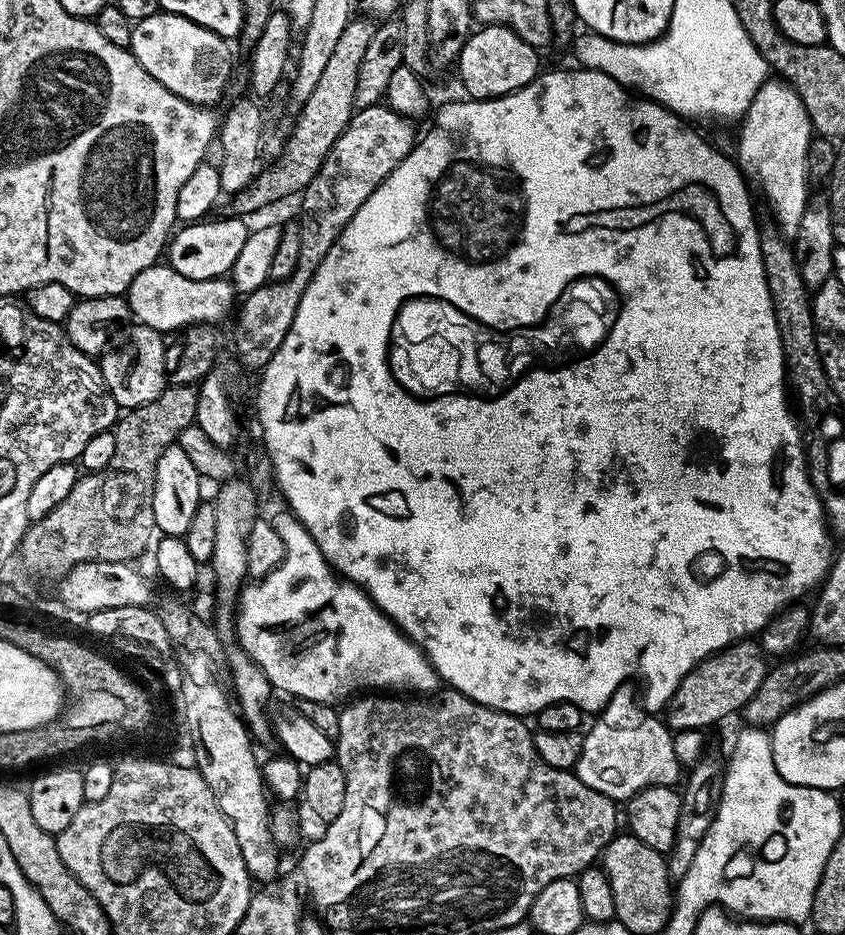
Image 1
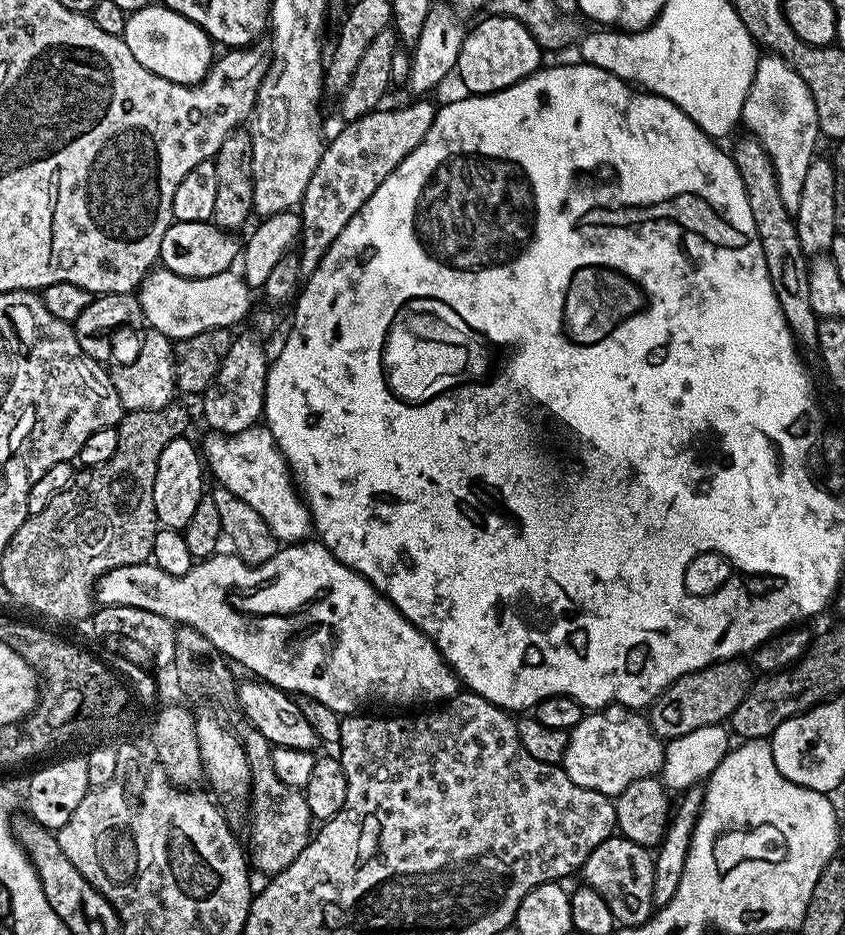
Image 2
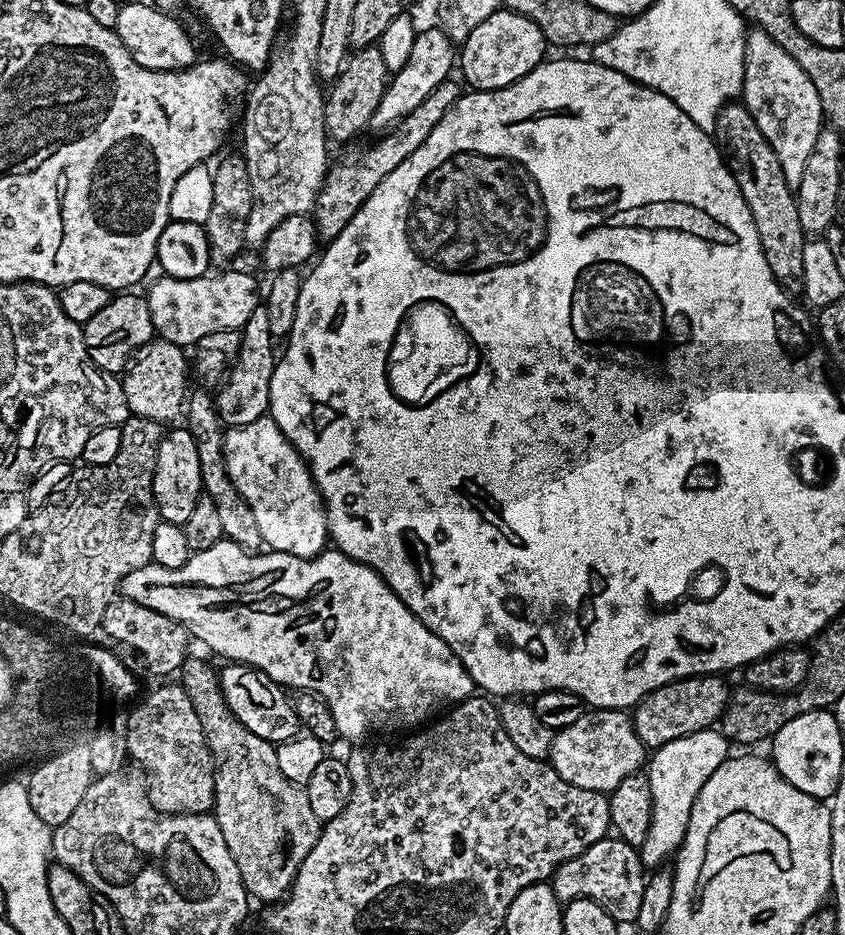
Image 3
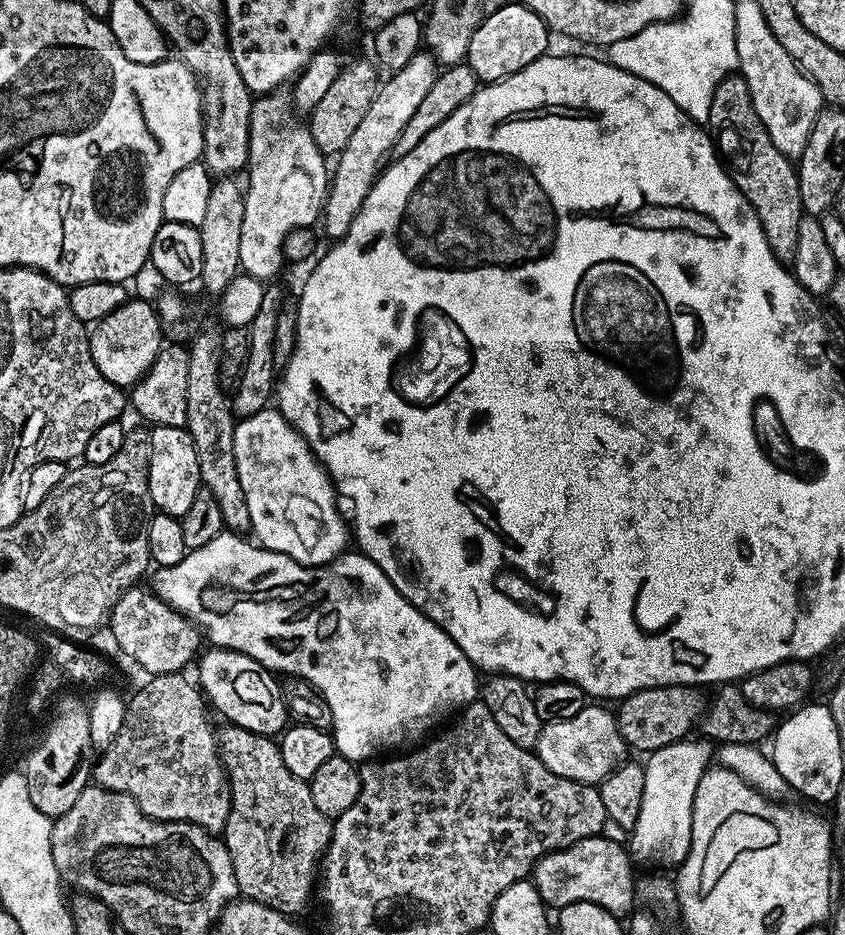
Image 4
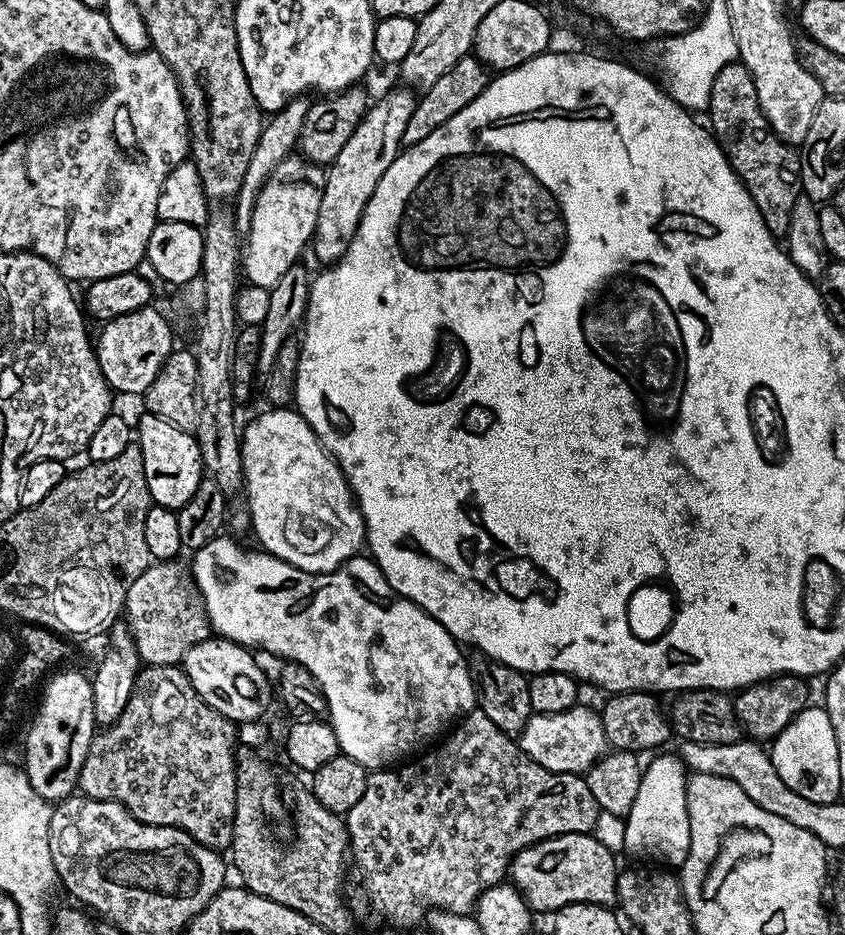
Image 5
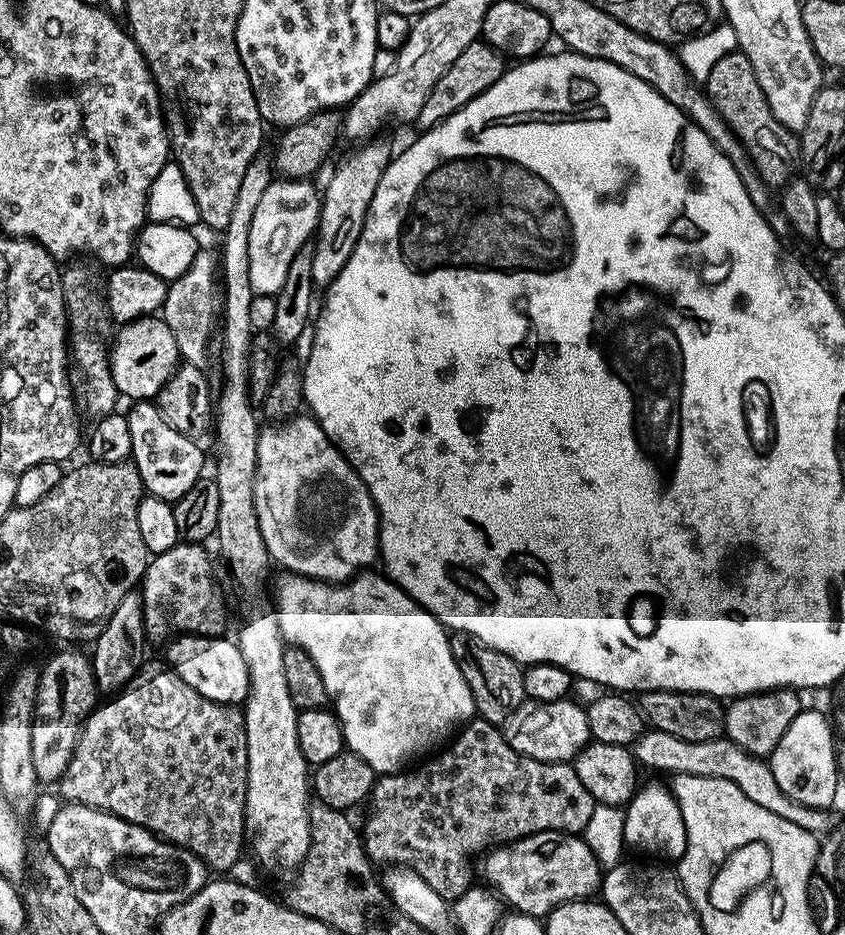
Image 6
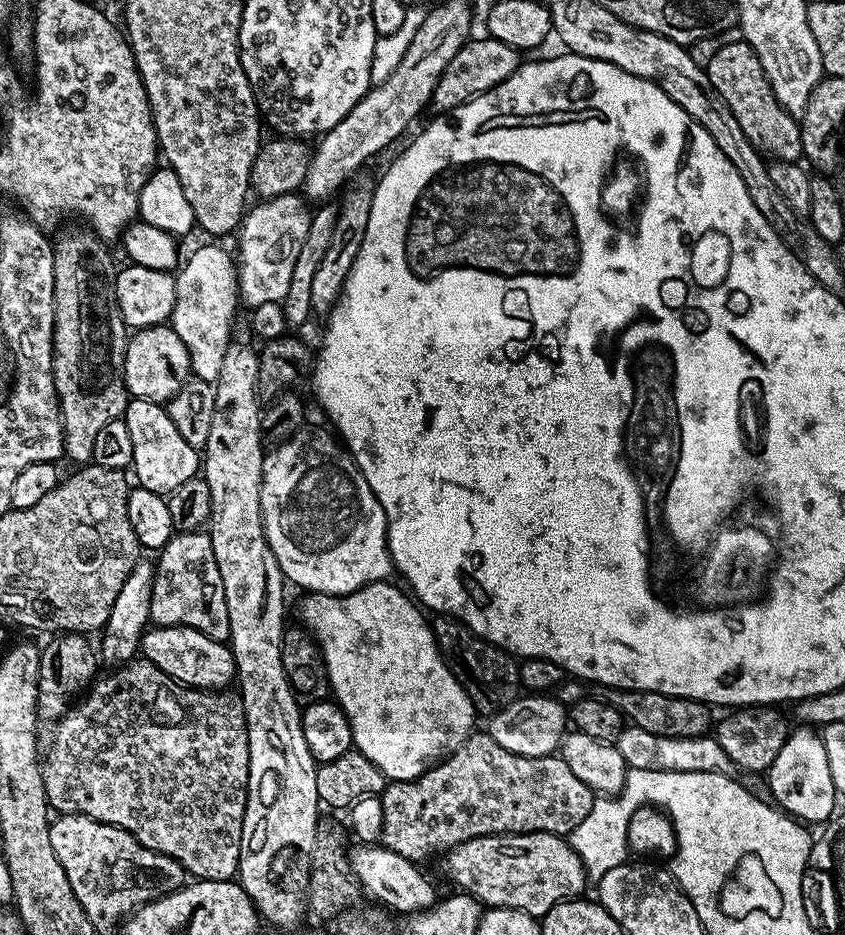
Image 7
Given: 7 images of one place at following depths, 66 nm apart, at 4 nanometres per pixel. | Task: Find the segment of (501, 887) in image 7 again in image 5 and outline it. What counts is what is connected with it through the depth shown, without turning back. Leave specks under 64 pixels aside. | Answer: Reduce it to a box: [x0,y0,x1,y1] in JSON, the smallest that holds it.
[510,832,618,914]

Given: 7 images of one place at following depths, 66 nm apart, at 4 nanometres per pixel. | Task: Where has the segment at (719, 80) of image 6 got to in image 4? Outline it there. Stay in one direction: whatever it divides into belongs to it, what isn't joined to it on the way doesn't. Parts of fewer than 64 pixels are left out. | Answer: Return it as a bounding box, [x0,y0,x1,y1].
[706,74,806,266]

